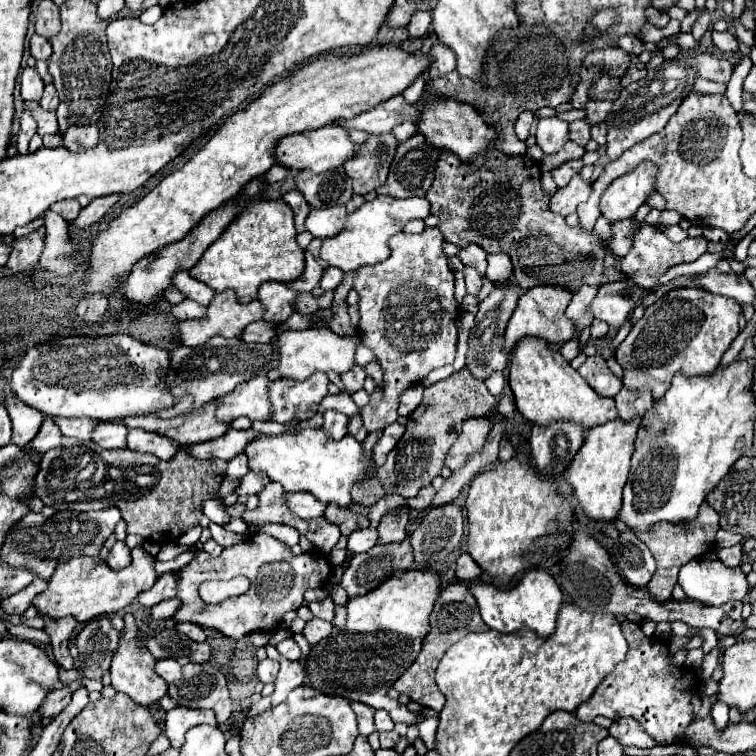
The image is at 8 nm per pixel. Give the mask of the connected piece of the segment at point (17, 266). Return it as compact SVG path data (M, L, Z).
M43 227L17 239L13 245L11 257L7 261L7 267L11 271L25 271L25 269L37 265L41 253L43 253L43 245L45 245L45 229Z

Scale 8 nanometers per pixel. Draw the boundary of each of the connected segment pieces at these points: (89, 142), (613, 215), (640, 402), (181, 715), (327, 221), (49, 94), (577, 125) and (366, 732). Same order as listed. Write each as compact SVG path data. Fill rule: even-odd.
M75 125L65 131L63 135L63 145L67 145L73 151L81 151L87 147L93 147L99 137L99 127L93 125Z
M641 161L631 173L617 177L601 197L601 213L607 221L629 219L635 211L647 203L647 197L655 191L659 167L649 161Z
M621 389L615 395L615 403L617 403L619 417L623 421L641 419L653 407L653 399L651 399L651 393L649 391L629 391L629 389Z
M175 707L167 713L165 719L165 735L169 737L171 745L181 749L185 743L185 733L195 727L195 725L217 725L215 713L213 711L197 711L197 709L187 709L187 707Z
M345 205L327 207L327 209L313 209L305 221L305 227L313 237L329 239L345 229L345 219L347 219Z
M45 85L45 93L43 93L43 99L39 101L43 109L47 111L55 111L57 105L59 105L59 99L57 99L57 91L55 91L55 85Z
M579 119L579 121L573 121L569 127L571 127L571 141L585 147L587 141L591 139L591 123L587 119Z
M351 703L351 707L353 707L353 711L355 711L355 715L357 715L357 727L359 727L359 733L363 735L363 737L369 737L371 733L375 733L377 729L375 729L375 723L373 723L373 709L371 707L367 707L367 705L363 705L363 703Z

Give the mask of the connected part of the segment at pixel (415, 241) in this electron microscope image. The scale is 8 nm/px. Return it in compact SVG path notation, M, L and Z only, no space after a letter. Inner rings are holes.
M427 227L419 235L399 233L389 239L389 247L391 247L391 257L383 263L357 269L357 277L353 283L353 289L359 293L359 313L361 313L357 333L363 339L363 345L367 345L375 353L379 365L385 371L383 393L371 393L371 401L361 409L361 417L367 433L381 431L387 425L395 423L399 395L407 387L427 377L429 371L453 363L457 353L457 321L461 317L461 311L453 297L455 279L453 279L453 271L447 265L447 257L443 253L441 231L437 227ZM363 279L403 279L403 283L391 283L391 287L387 287L387 299L383 299L383 319L379 319L379 283L363 283Z

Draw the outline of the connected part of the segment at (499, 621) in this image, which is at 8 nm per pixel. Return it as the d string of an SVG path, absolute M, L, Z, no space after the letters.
M529 571L513 589L501 591L495 589L493 585L485 585L485 583L475 583L469 585L477 605L479 605L479 613L483 617L483 621L489 625L489 629L495 629L499 633L515 633L519 629L531 629L535 631L539 637L547 639L555 633L555 623L557 623L557 615L563 603L563 595L559 585L555 583L555 579L545 573L545 571Z

